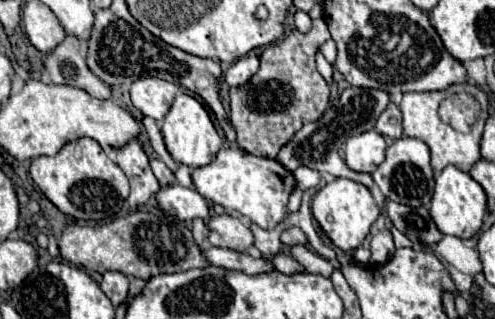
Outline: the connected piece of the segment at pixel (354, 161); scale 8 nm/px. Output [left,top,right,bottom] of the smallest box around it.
[345,130,385,174]

